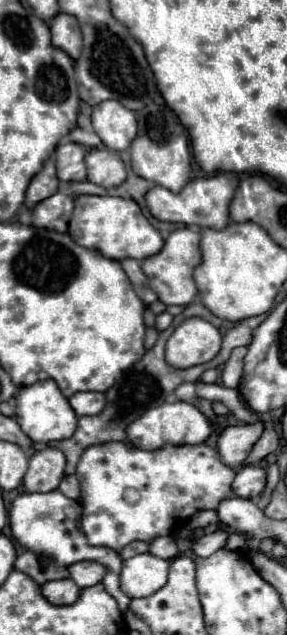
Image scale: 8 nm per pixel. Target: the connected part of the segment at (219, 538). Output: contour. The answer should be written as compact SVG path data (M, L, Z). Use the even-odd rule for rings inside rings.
M222 526L222 530L216 530L208 536L200 536L194 540L194 546L192 550L198 554L198 556L210 556L214 554L216 550L220 550L224 544L226 544L226 538L230 536L230 532L226 530L226 526Z

